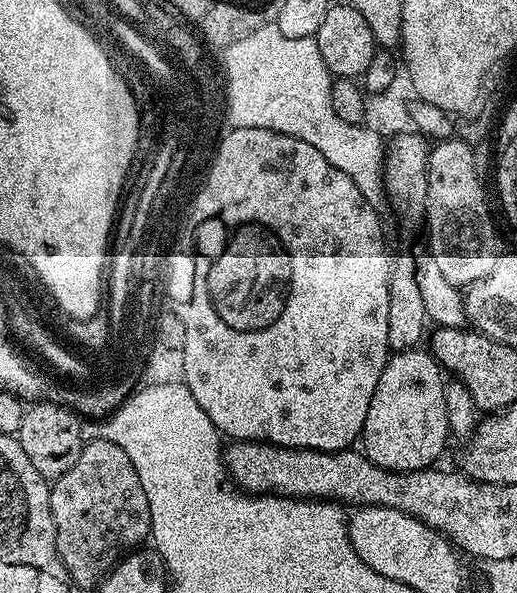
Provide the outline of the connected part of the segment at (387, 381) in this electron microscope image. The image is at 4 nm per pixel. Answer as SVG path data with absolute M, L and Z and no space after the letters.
M408 349L392 354L381 373L381 381L377 381L377 393L373 393L373 401L369 403L369 414L365 417L365 425L363 426L363 434L361 436L365 458L371 463L376 463L378 467L386 471L426 471L438 464L435 462L442 457L443 450L447 447L447 439L449 440L449 421L445 413L445 375L439 366L439 362L431 354L430 350L427 349Z

